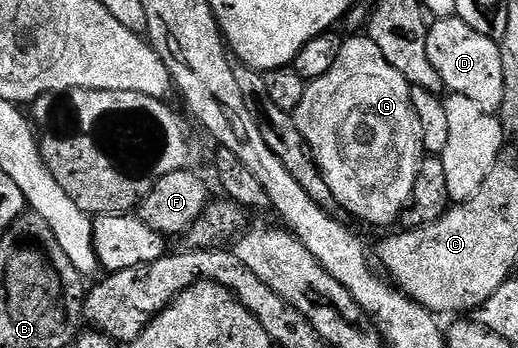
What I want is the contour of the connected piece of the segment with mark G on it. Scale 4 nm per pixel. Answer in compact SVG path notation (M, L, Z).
M351 36L344 41L341 56L325 76L308 81L305 96L293 115L297 128L313 152L319 171L323 173L329 192L337 200L339 210L348 210L371 226L391 226L398 223L411 201L413 180L417 168L425 157L421 141L421 120L413 108L410 82L385 60L381 48L369 36Z

